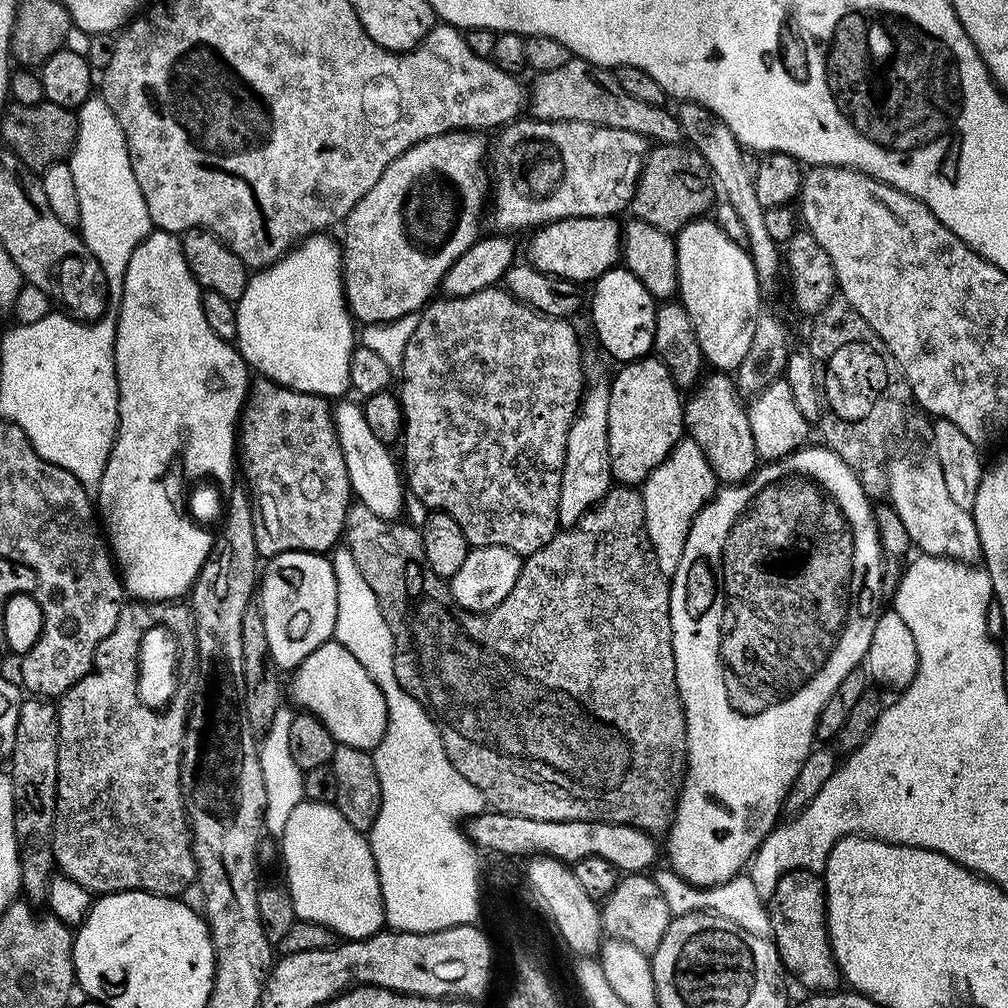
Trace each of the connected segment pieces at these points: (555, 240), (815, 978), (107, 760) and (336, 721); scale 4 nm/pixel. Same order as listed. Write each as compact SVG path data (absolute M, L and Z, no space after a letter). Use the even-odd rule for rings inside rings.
M583 216L556 220L537 227L531 233L527 263L547 276L561 276L563 280L573 282L595 282L599 276L621 263L622 224L618 221L616 216Z
M799 868L787 872L778 882L767 905L772 923L771 939L776 945L785 973L790 974L808 990L817 984L820 992L831 992L841 983L842 973L832 956L832 942L828 938L828 910L824 881L817 873Z
M132 602L118 614L114 630L98 646L92 655L92 669L74 685L69 692L59 697L56 713L58 714L58 782L56 783L56 817L54 818L54 858L57 869L72 879L77 888L85 888L93 894L110 892L153 892L156 896L179 897L191 883L198 880L196 859L192 853L192 830L188 826L188 813L184 807L184 791L180 785L180 756L184 752L184 730L186 716L183 711L170 712L149 708L139 696L139 658L140 643L144 632L156 625L163 625L168 630L175 624L187 621L189 609L180 602Z
M335 638L328 640L318 650L301 662L291 673L292 696L303 711L319 718L330 730L337 745L349 744L365 750L375 749L384 737L388 711L382 690L374 686L374 678L362 670L358 658L346 650Z

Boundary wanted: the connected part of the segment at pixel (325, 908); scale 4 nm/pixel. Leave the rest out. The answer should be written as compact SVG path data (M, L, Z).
M305 799L290 813L278 844L284 851L284 868L288 871L286 887L292 895L297 919L318 922L346 940L362 940L379 932L385 925L384 899L369 839L354 829L333 804Z

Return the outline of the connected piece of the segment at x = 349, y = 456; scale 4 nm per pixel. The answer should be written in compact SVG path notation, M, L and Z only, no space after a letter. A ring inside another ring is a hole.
M337 403L334 408L336 433L342 450L342 458L346 462L346 474L350 478L352 495L366 510L378 514L378 518L393 522L401 519L400 511L404 508L406 484L402 479L401 469L392 461L389 445L383 444L370 430L364 417L363 407L357 404Z

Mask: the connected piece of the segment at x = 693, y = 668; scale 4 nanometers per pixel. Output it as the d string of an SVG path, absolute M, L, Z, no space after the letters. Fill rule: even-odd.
M827 446L812 447L799 448L789 456L757 467L741 484L721 487L694 518L688 531L686 546L682 550L682 558L678 562L678 570L670 578L670 626L676 681L686 718L688 762L680 796L676 800L676 815L672 818L672 827L666 833L667 863L677 875L694 887L712 888L741 875L756 849L771 834L777 823L776 815L781 815L790 786L802 762L814 747L818 714L822 714L822 706L826 706L826 702L830 702L830 698L838 690L838 682L842 682L842 678L846 678L850 670L865 663L878 613L882 608L879 587L882 586L884 553L880 548L870 498L864 493L864 488L850 466L846 466L846 462L838 458L838 454L834 454Z

